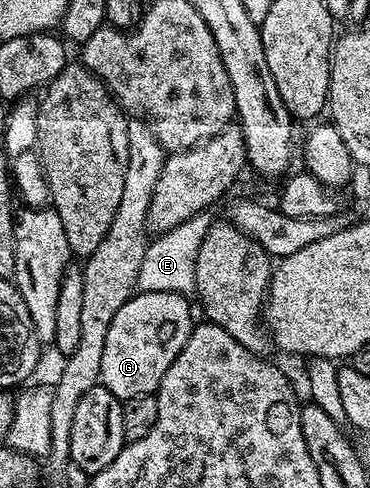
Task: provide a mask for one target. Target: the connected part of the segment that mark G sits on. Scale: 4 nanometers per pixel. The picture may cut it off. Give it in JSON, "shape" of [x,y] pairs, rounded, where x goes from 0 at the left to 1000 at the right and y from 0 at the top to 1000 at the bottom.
{"shape":[[[392,596],[357,602],[346,619],[327,623],[284,686],[268,773],[273,789],[305,803],[311,816],[330,820],[427,801],[457,746],[478,738],[522,674],[516,627],[505,619],[492,602]]]}

